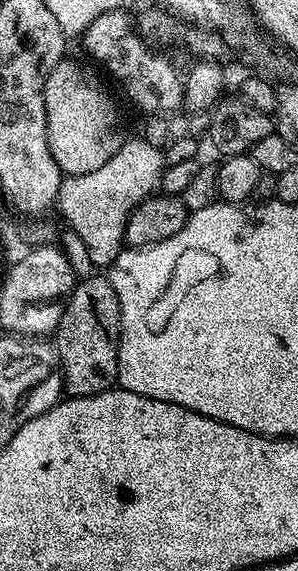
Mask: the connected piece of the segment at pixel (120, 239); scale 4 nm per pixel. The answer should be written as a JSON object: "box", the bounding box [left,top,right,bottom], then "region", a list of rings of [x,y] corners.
{"box":[56,138,164,268],"region":[[[127,138],[120,145],[120,149],[116,149],[116,153],[112,153],[111,159],[104,161],[104,165],[100,165],[100,169],[96,169],[96,173],[68,175],[63,178],[58,190],[56,211],[62,214],[62,219],[66,222],[65,226],[74,230],[87,245],[95,268],[109,268],[112,260],[116,258],[124,243],[128,217],[145,199],[155,194],[156,186],[161,184],[163,170],[164,155],[159,148],[157,151],[146,139]]]}

